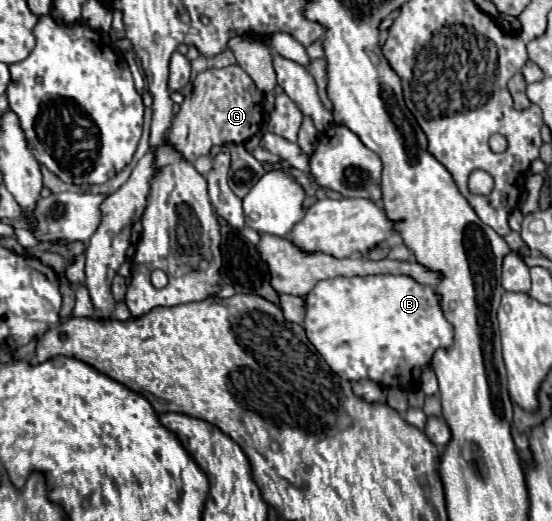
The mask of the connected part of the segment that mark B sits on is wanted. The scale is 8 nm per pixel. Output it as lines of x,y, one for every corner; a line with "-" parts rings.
354,276
318,282
306,296
304,330
308,340
326,360
326,364
342,378
356,382
370,378
382,386
398,386
412,390
418,386
422,368
432,360
438,348
448,348
454,338
450,322
438,308
438,294
432,286
422,286
408,276

